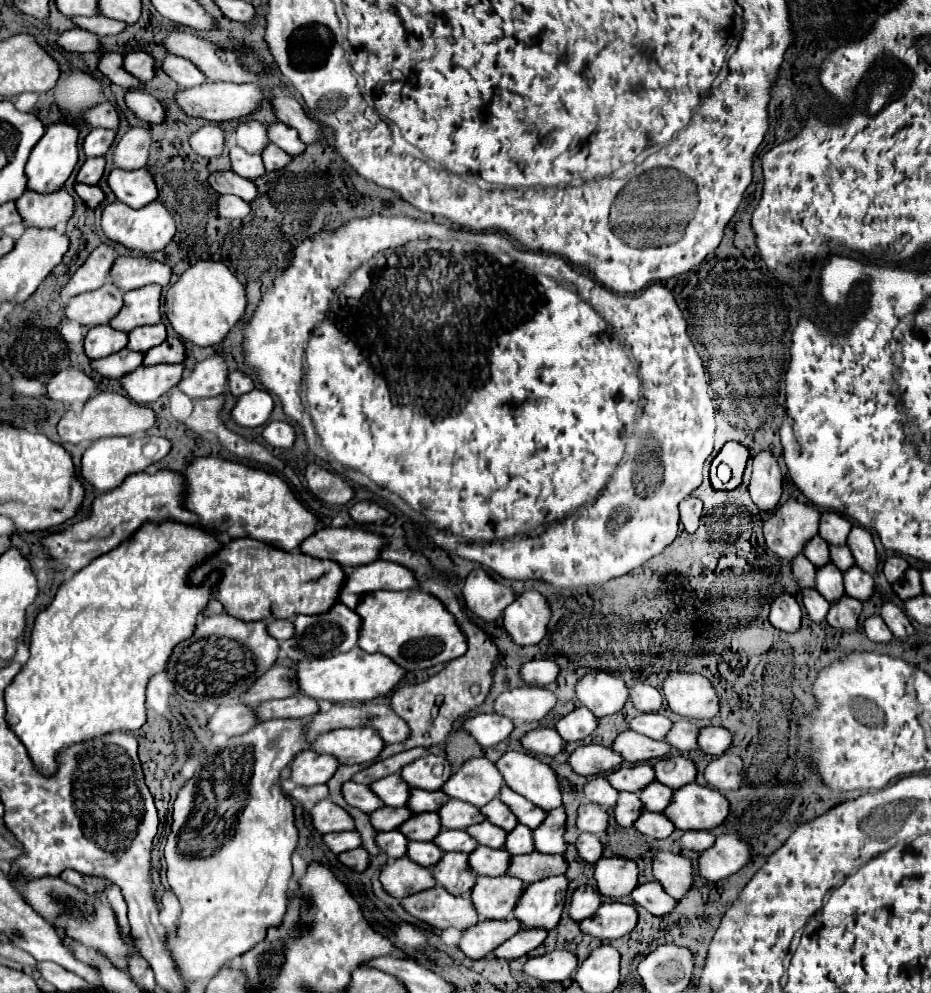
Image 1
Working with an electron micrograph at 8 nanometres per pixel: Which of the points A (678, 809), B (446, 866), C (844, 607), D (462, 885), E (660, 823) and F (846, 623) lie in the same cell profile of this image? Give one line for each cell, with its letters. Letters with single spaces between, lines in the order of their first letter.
A
B D
C F
E

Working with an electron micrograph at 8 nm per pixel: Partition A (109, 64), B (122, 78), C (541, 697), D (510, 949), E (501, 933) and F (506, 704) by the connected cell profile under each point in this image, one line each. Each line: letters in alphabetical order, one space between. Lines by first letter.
A B
C F
D
E

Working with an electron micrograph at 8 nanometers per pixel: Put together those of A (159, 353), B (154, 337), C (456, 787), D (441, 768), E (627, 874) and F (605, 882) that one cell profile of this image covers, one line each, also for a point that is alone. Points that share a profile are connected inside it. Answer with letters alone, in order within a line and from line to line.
A
B
C
D
E F

